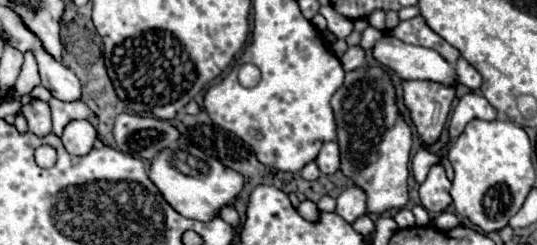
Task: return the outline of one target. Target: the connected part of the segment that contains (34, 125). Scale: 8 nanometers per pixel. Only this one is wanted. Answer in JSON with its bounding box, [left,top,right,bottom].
[22,100,52,136]

